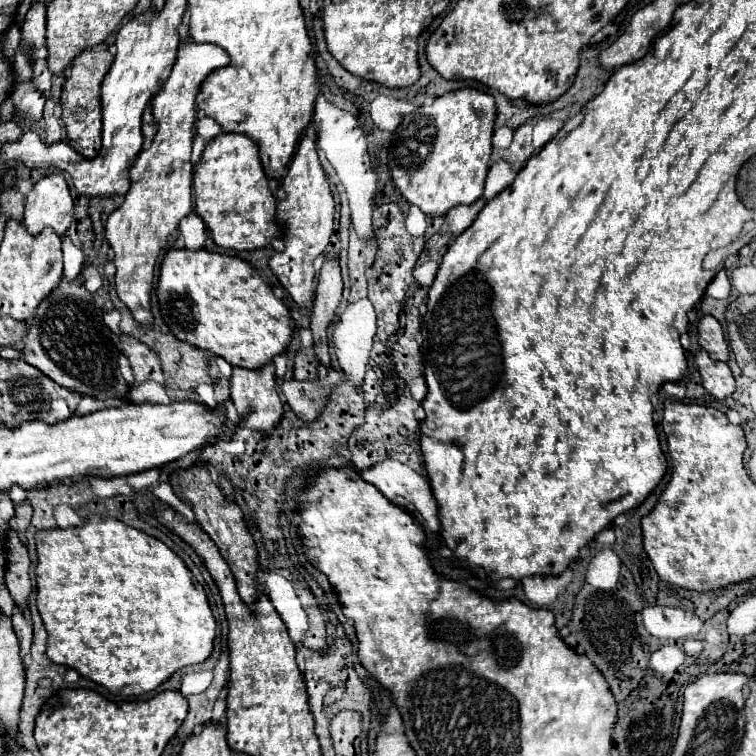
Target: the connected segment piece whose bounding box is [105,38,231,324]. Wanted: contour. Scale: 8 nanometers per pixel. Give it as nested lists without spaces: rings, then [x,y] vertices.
[[[191,38],[181,40],[169,78],[163,82],[159,94],[155,94],[155,98],[151,100],[153,116],[157,118],[155,140],[149,150],[143,150],[137,156],[131,168],[131,188],[125,194],[125,202],[107,220],[105,234],[111,248],[115,250],[117,294],[139,324],[153,322],[149,296],[157,256],[165,246],[175,244],[179,220],[187,216],[193,208],[191,146],[197,118],[195,98],[207,76],[227,64],[231,64],[229,54],[221,46],[195,44],[195,40]]]

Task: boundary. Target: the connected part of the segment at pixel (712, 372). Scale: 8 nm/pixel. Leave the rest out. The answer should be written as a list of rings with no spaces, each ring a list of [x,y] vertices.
[[[699,350],[695,356],[697,370],[701,374],[701,382],[709,394],[713,394],[717,400],[725,400],[735,392],[735,380],[727,364],[711,360],[705,350]]]

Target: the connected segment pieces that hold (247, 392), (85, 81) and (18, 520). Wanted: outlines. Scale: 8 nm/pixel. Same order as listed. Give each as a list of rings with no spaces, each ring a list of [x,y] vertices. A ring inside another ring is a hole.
[[[267,364],[267,366],[255,368],[255,370],[235,368],[229,382],[231,382],[231,400],[235,402],[235,408],[241,416],[241,424],[269,434],[277,426],[277,422],[283,418],[283,402],[277,394],[277,382],[275,382],[273,366]]]
[[[83,50],[71,62],[71,76],[63,84],[61,92],[61,108],[63,108],[63,124],[67,130],[67,140],[73,150],[77,150],[85,158],[95,158],[101,148],[101,80],[107,74],[113,62],[113,54],[109,50]]]
[[[21,502],[19,506],[15,506],[15,518],[11,518],[11,528],[19,534],[21,542],[25,542],[25,528],[29,526],[33,516],[33,508],[29,502]]]

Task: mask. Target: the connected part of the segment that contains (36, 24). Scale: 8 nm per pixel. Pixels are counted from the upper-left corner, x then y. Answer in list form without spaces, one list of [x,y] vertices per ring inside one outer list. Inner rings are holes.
[[[31,2],[31,8],[25,16],[25,22],[23,22],[23,40],[25,44],[35,44],[37,50],[43,48],[45,44],[45,6],[43,2]]]

